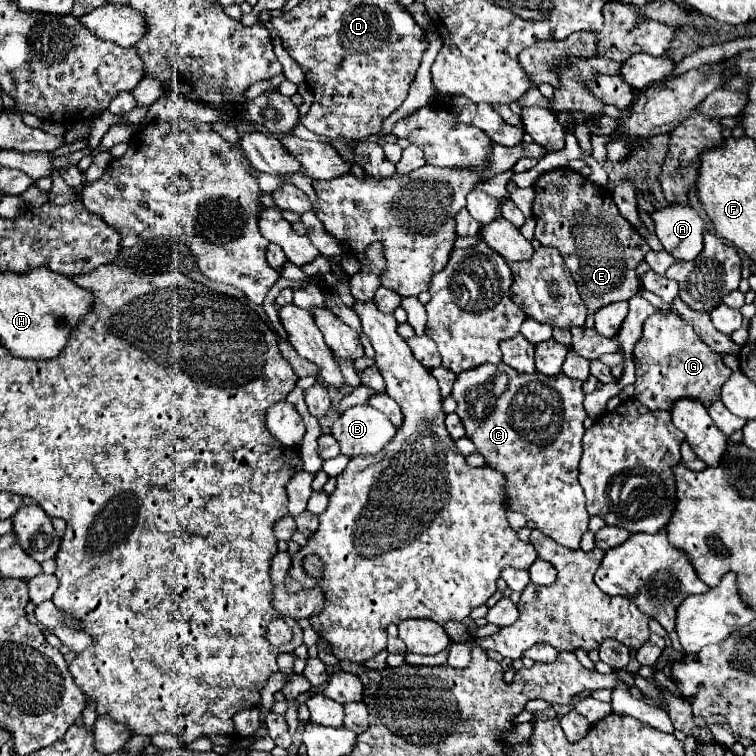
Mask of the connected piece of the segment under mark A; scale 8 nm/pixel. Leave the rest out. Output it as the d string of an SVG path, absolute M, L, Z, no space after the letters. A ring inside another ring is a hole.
M687 204L665 206L651 214L655 234L663 248L677 260L695 260L703 250L705 222Z

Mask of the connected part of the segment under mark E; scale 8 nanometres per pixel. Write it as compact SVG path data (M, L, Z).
M557 168L551 172L545 172L535 182L535 204L533 204L533 218L537 222L535 238L543 246L557 248L559 254L565 260L565 266L571 270L579 294L591 314L595 314L599 308L617 302L617 300L629 300L639 286L639 280L635 276L635 268L639 262L643 262L645 254L651 250L647 240L639 236L639 232L619 214L615 208L611 194L607 188L599 188L591 184L587 178L583 178L579 172L573 172L571 168Z

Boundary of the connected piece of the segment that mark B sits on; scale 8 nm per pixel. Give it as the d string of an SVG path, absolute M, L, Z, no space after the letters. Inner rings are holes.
M369 404L347 408L331 426L331 434L345 456L375 456L395 438L397 428Z

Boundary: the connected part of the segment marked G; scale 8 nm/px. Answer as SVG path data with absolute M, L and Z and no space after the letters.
M659 310L645 320L643 336L635 344L633 358L637 368L633 398L651 410L671 410L671 406L681 398L697 398L699 402L703 402L703 406L711 406L711 402L721 398L721 388L731 376L731 370L723 364L723 358L715 354L709 346L705 346L695 330L687 322L683 322L683 318L679 318L679 314L675 314L673 310Z

